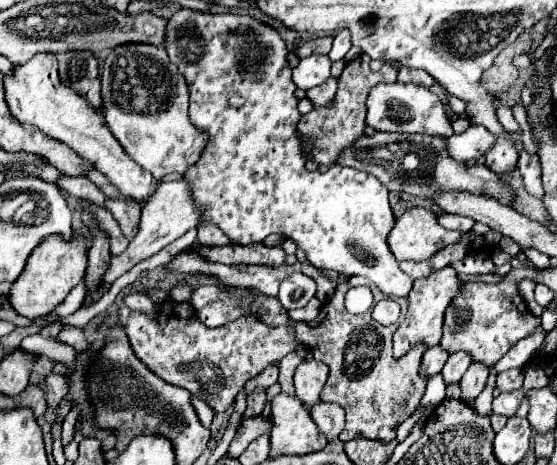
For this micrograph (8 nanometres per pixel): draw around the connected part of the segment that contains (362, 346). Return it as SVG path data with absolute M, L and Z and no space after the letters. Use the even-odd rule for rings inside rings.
M347 278L335 288L335 294L329 302L321 306L319 316L313 322L293 322L289 320L289 314L285 308L281 308L281 302L273 296L265 296L263 292L255 288L219 288L217 284L213 286L201 286L193 292L191 304L193 308L203 308L205 304L211 304L213 300L225 300L225 296L233 298L245 298L253 296L251 312L261 318L263 324L277 328L281 324L293 328L295 340L307 346L317 360L325 362L329 366L329 378L327 384L321 392L323 402L333 402L339 404L345 414L347 414L347 424L343 432L339 434L341 442L347 442L355 438L357 434L365 438L375 438L375 440L393 440L397 426L405 422L421 404L421 398L427 388L425 376L421 376L421 356L425 350L421 344L417 348L411 348L401 360L393 360L393 332L397 330L399 324L383 326L373 320L371 310L365 314L349 314L343 308L343 298L349 288L353 288L355 282L353 278Z

